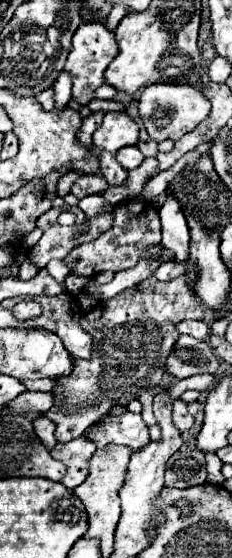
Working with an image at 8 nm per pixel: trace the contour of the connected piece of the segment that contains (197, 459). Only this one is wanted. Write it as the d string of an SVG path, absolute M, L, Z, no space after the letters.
M199 449L177 451L165 471L165 487L187 489L207 481L205 473L205 455Z

